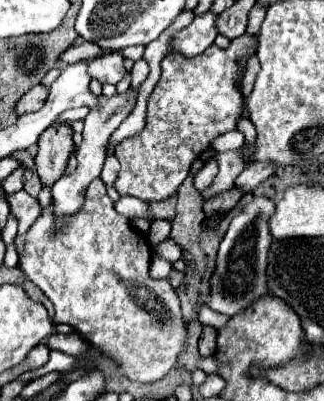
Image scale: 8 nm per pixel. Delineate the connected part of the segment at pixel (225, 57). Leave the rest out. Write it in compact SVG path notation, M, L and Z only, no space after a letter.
M242 35L230 43L228 49L220 49L218 45L208 47L204 53L186 59L182 55L166 55L162 61L162 75L156 83L150 99L148 99L148 117L146 127L142 133L124 139L114 155L118 157L122 169L118 173L118 179L114 181L114 187L120 195L132 195L142 201L164 201L170 199L182 181L188 177L192 163L210 147L210 143L228 131L234 131L238 125L238 119L242 117L246 109L246 101L240 89L242 75L246 69L248 59L258 49L258 37Z

